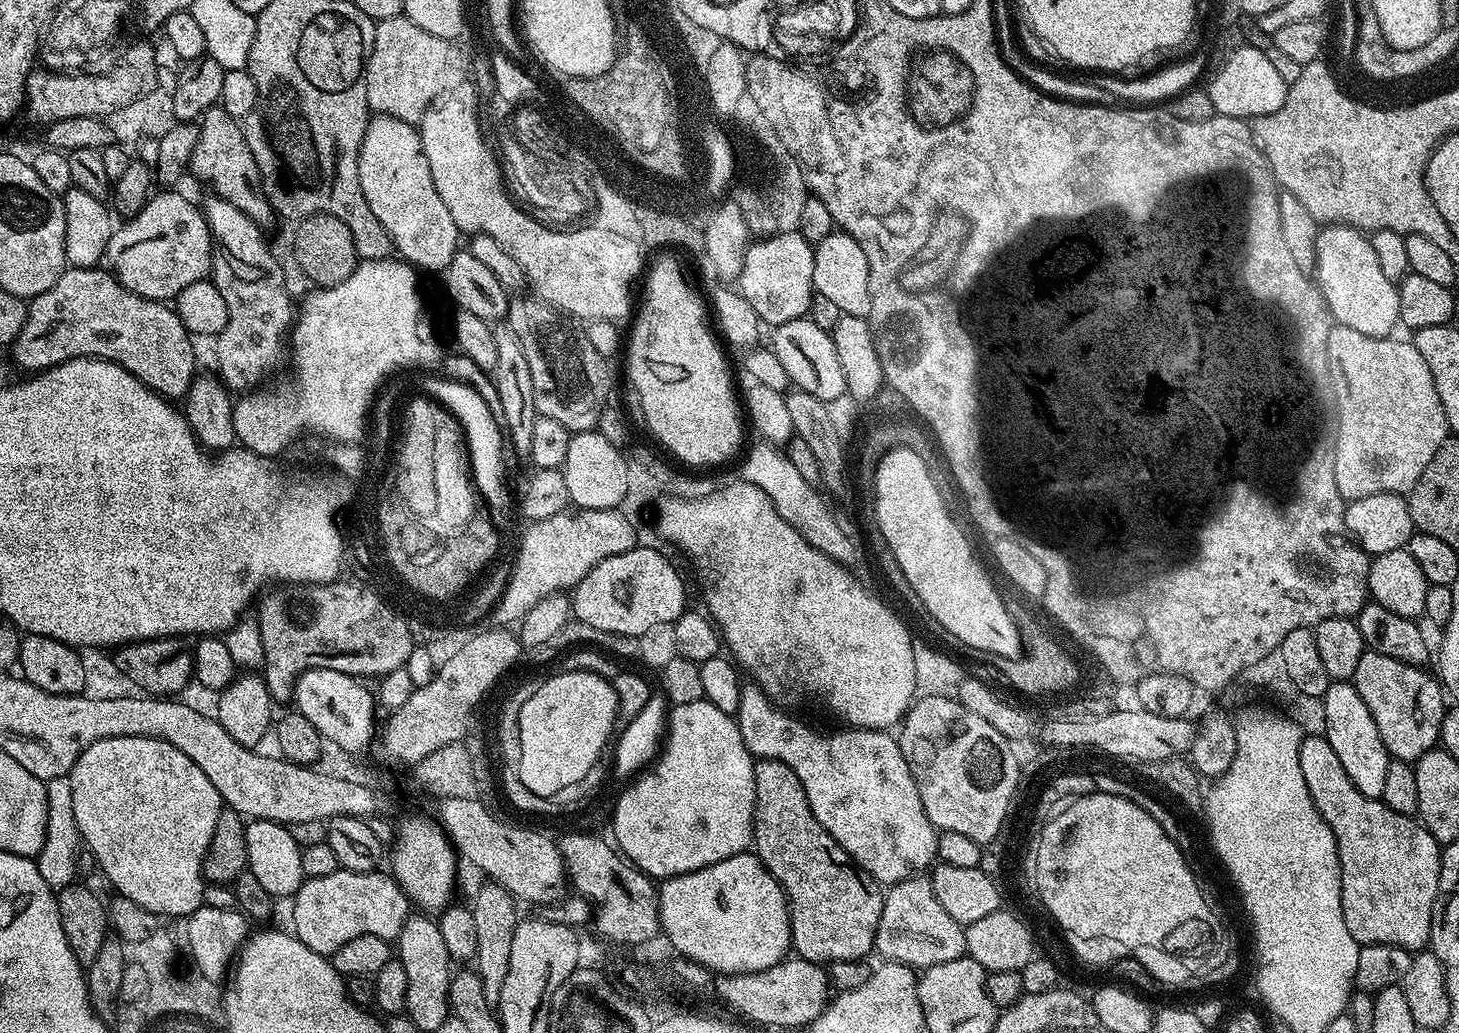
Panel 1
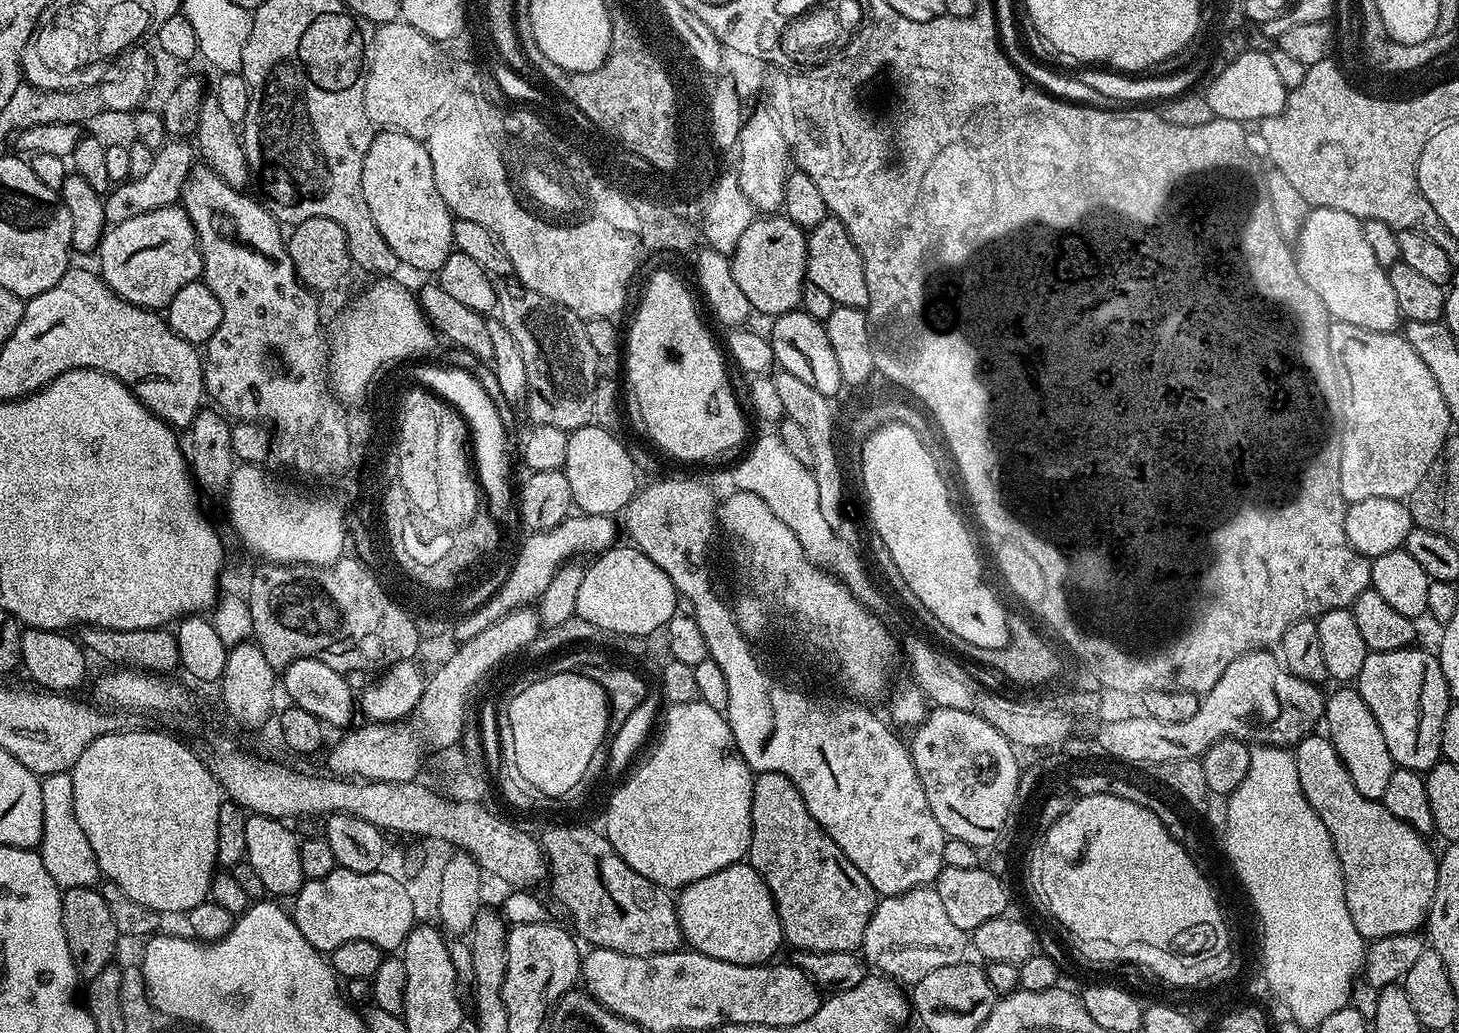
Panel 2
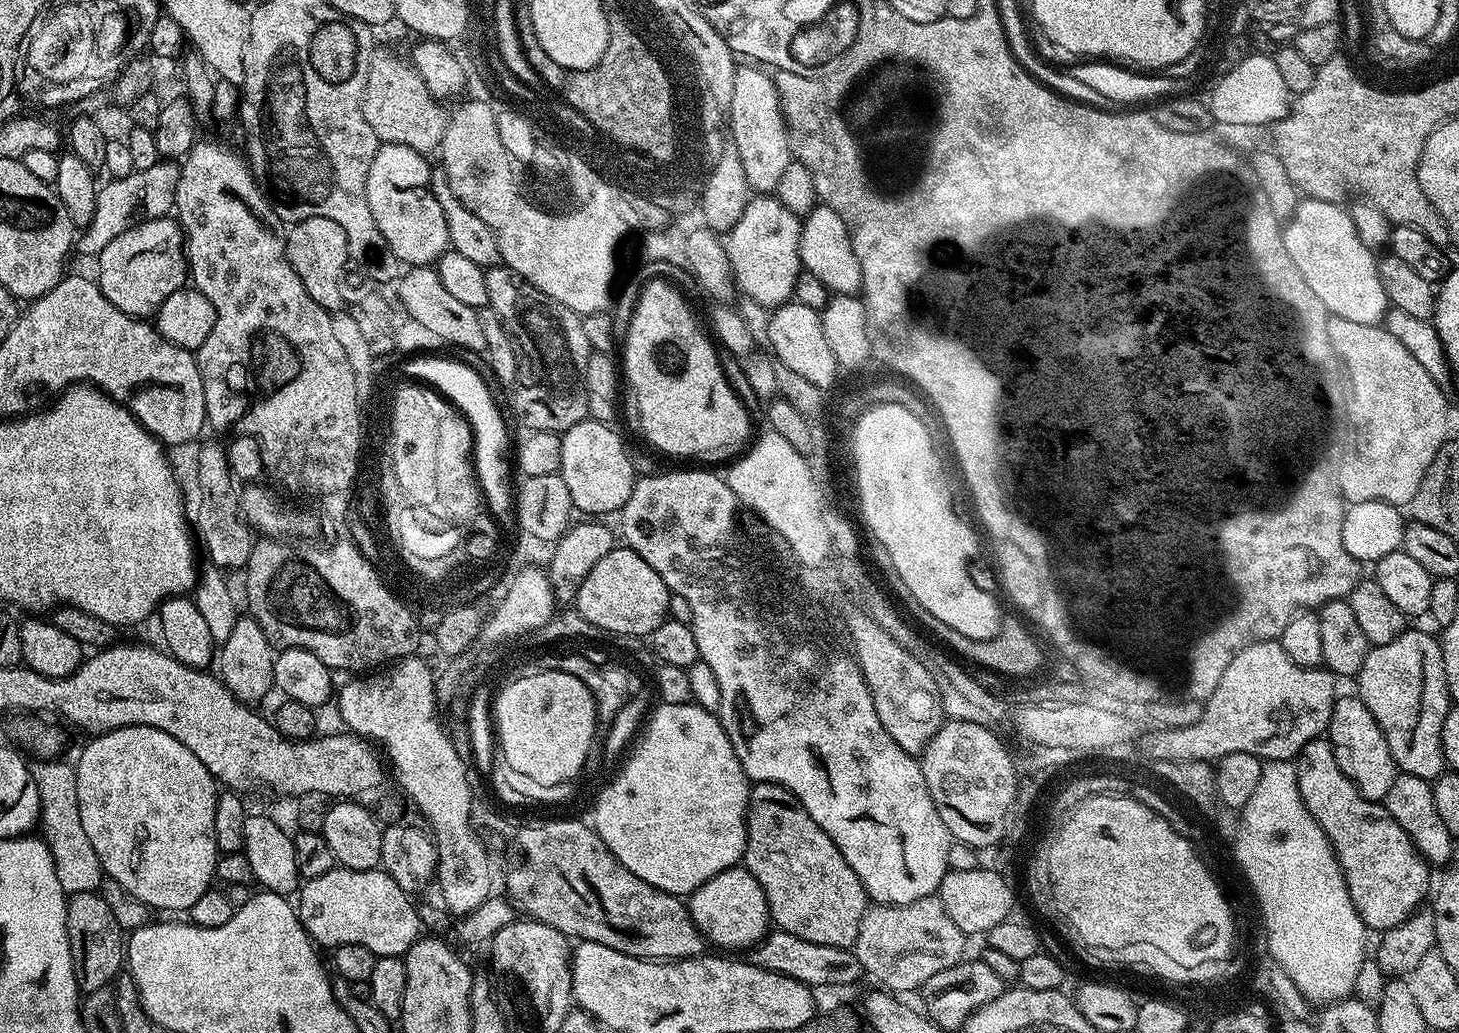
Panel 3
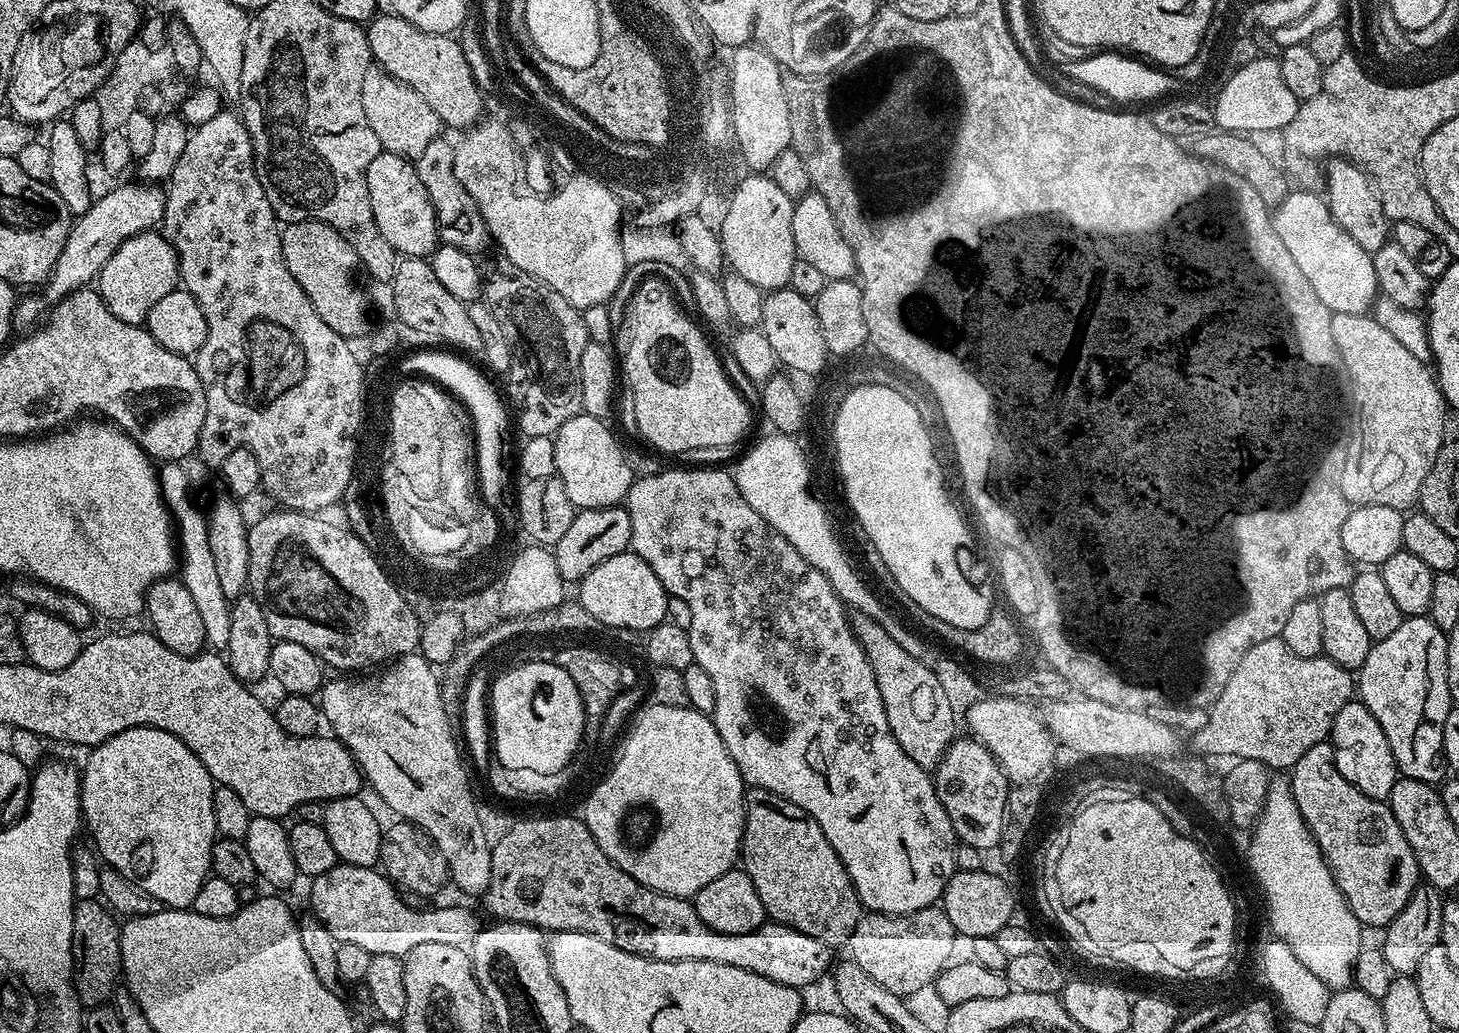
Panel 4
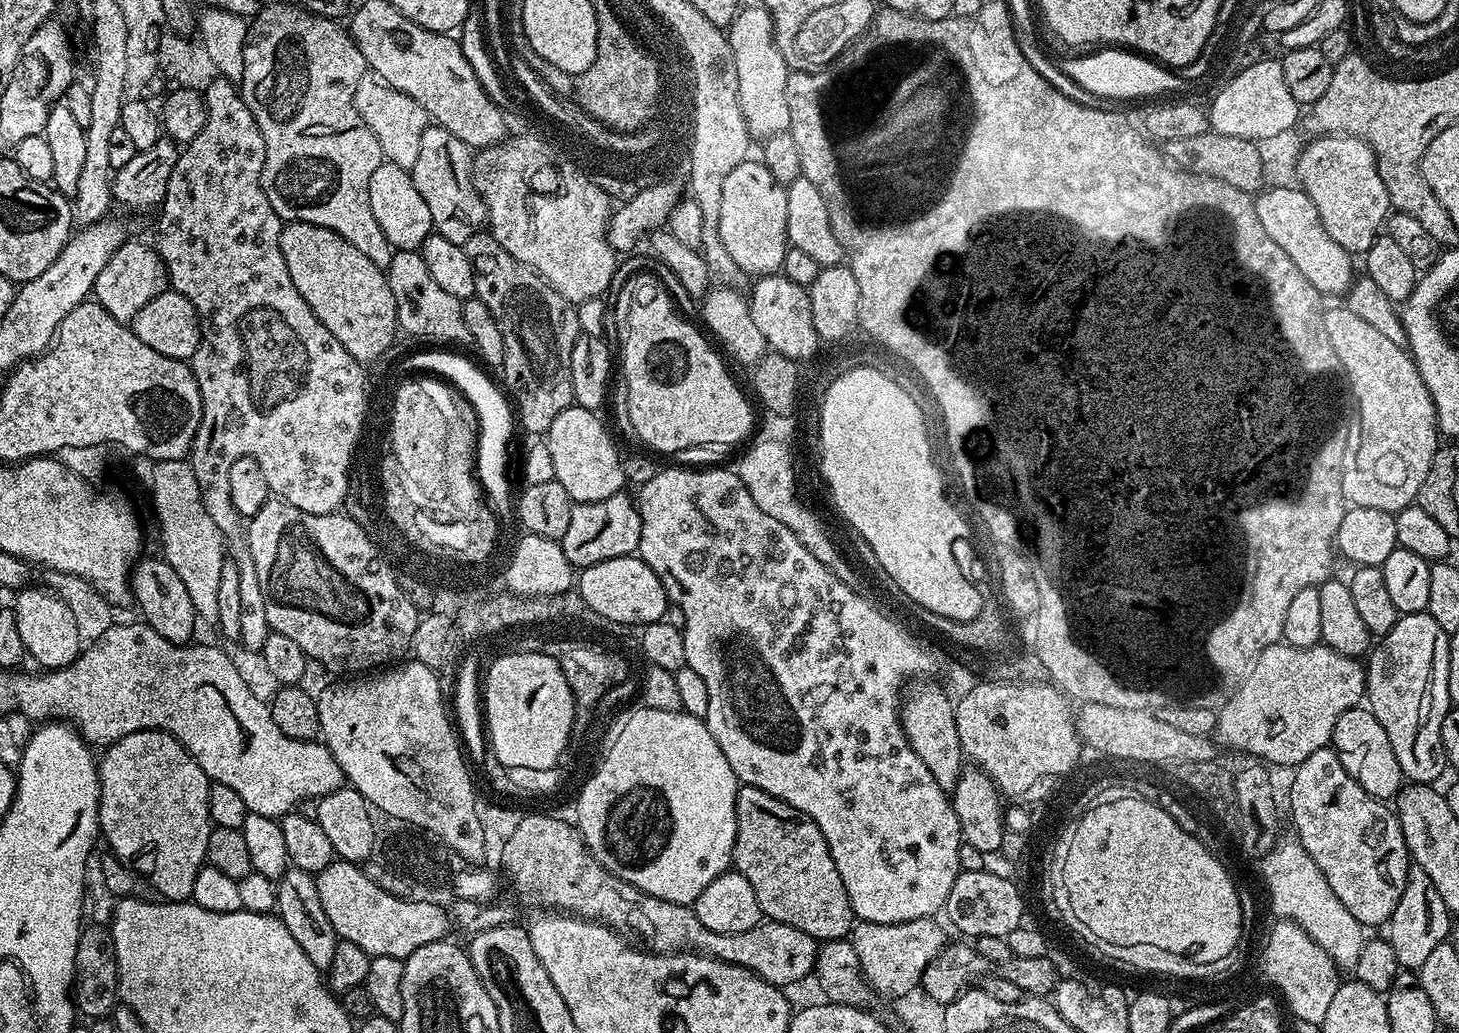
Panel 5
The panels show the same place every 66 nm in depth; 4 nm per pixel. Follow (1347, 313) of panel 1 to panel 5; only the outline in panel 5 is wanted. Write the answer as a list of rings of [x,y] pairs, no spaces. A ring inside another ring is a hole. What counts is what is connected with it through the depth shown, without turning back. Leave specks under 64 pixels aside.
[[[1299,186],[1276,188],[1269,187],[1261,191],[1255,197],[1256,213],[1258,222],[1262,222],[1262,230],[1290,254],[1290,262],[1306,274],[1306,278],[1312,283],[1321,294],[1328,292],[1332,296],[1347,293],[1352,286],[1354,273],[1352,273],[1353,257],[1322,226],[1318,218],[1318,210],[1314,210],[1314,202],[1304,193],[1303,188]]]

